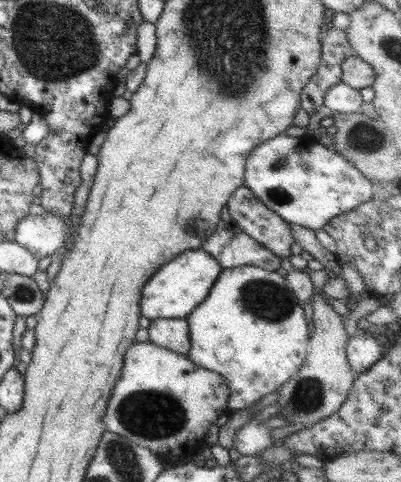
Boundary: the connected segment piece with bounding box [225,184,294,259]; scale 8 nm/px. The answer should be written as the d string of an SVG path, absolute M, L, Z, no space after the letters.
M242 184L239 188L236 188L231 193L225 207L231 221L239 227L246 236L255 240L262 248L265 248L271 252L271 254L275 254L275 256L278 256L280 259L290 256L290 246L294 241L290 234L290 229L287 227L287 223L272 210L265 207L264 204L261 204L261 201L258 201L247 187Z

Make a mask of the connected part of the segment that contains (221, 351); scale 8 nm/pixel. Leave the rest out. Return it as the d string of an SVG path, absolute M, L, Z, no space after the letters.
M247 265L222 269L221 272L219 272L219 276L214 280L213 286L209 289L207 296L205 296L205 300L202 300L199 306L193 308L184 319L187 321L187 331L189 331L189 350L187 350L185 356L187 356L187 359L190 361L193 361L193 364L201 366L201 368L207 368L207 370L211 370L211 372L217 372L217 374L221 376L221 379L229 389L229 398L227 398L226 406L228 413L247 409L251 407L254 402L258 402L260 398L263 398L265 394L275 392L275 390L279 389L287 380L290 380L291 376L297 374L298 368L301 368L301 364L303 364L303 360L307 354L309 335L303 310L293 292L291 292L291 289L285 284L285 279L275 271L269 272L264 268Z

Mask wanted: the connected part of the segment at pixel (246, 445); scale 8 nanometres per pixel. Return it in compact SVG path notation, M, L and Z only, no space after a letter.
M250 420L237 429L233 439L233 448L240 455L249 456L259 454L261 450L275 445L271 440L271 429L265 425L266 420Z

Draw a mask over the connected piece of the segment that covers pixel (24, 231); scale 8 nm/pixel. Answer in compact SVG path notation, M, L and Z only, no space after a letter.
M53 212L24 216L15 228L14 242L25 248L35 259L55 254L64 245L63 227L66 225L61 216Z

